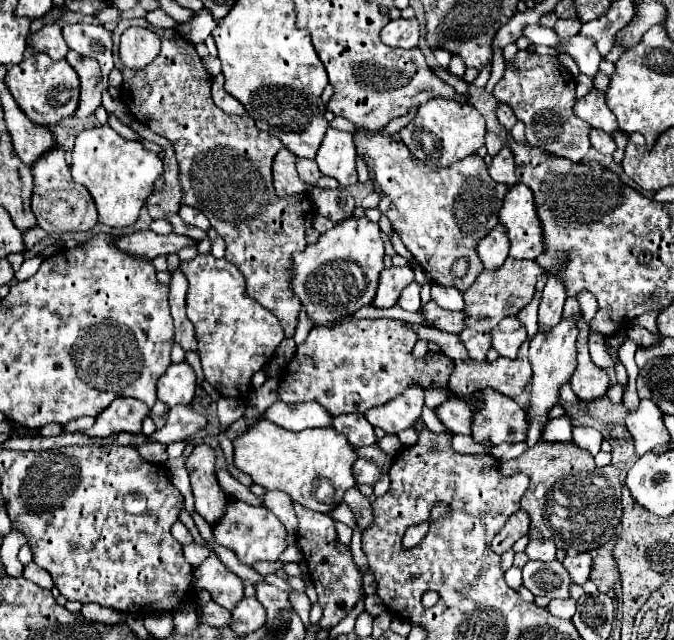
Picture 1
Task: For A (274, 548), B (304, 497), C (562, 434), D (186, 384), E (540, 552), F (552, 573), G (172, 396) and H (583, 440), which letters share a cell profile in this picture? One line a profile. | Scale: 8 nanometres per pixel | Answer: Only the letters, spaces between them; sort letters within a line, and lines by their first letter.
A
B
C
D G
E
F
H

